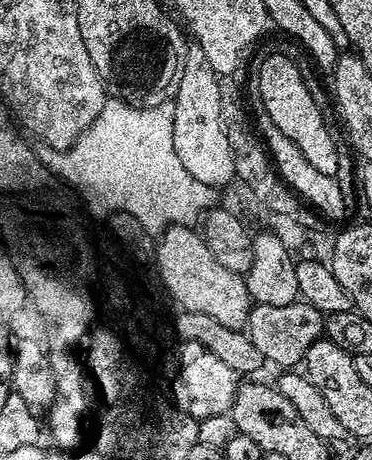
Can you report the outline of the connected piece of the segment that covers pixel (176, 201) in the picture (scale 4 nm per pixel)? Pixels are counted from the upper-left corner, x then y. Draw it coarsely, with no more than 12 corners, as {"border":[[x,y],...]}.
{"border":[[109,98],[60,155],[95,212],[194,225],[175,106]]}

